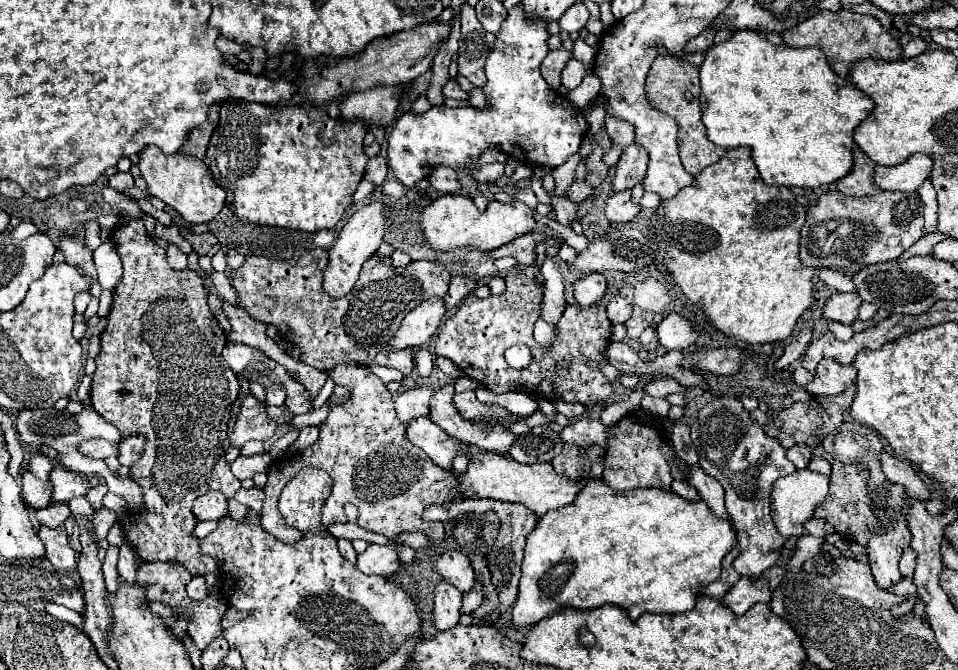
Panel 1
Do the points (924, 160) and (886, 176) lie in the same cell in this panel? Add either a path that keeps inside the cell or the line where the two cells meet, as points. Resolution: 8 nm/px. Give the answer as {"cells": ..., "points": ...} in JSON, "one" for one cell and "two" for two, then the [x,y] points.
{"cells":"one","points":[[905,169]]}

